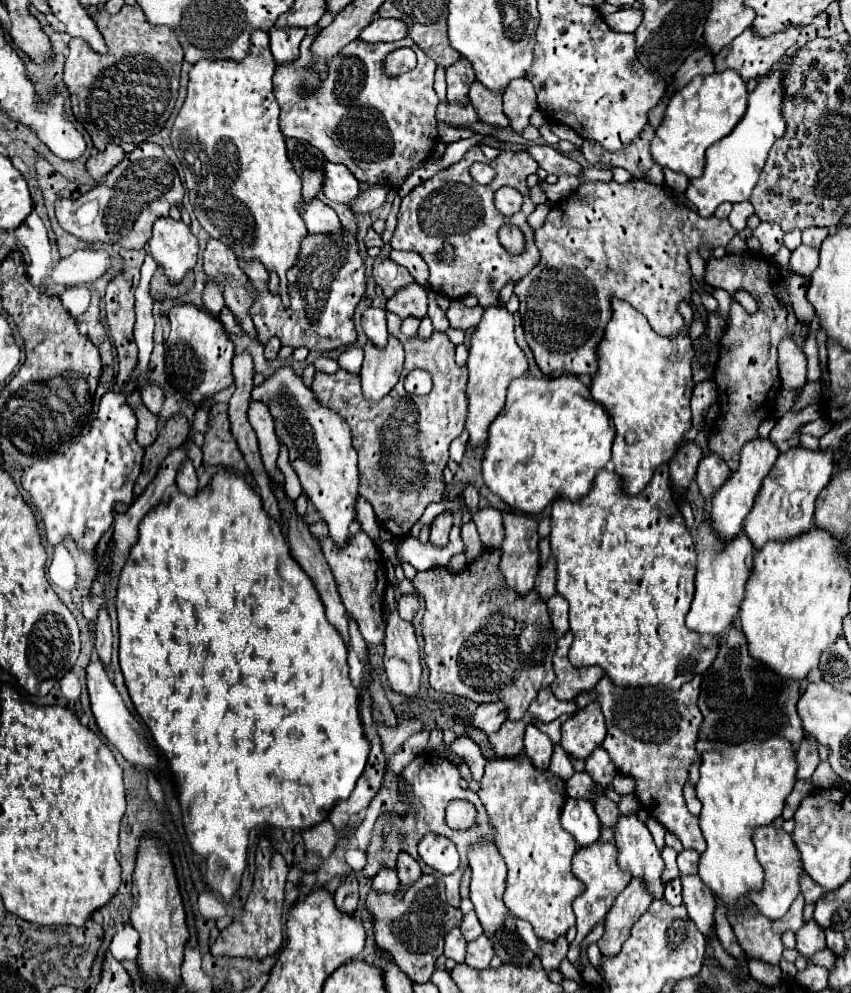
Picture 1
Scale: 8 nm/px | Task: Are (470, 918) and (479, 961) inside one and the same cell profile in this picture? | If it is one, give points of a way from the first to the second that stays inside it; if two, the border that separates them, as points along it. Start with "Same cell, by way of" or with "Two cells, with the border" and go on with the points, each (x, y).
Two cells, with the border (468, 942), (473, 942), (474, 940), (477, 940), (483, 933)

